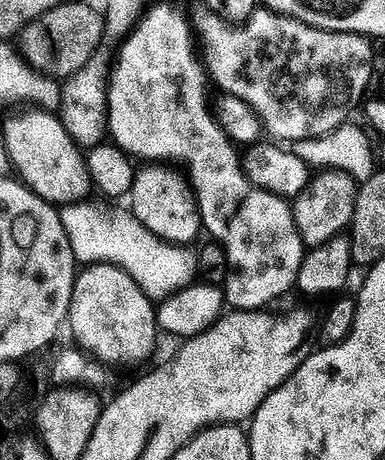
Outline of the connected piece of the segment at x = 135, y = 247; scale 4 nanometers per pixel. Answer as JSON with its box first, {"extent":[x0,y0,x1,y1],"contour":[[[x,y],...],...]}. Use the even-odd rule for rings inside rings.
{"extent":[58,202,197,298],"contour":[[[93,202],[59,205],[58,211],[62,218],[62,226],[66,230],[66,238],[70,238],[70,250],[75,254],[81,265],[113,264],[122,269],[143,290],[149,298],[165,298],[180,288],[193,283],[197,275],[197,257],[191,247],[172,244],[169,240],[158,238],[142,222],[138,222],[131,211],[115,212],[112,208],[99,208]]]}

